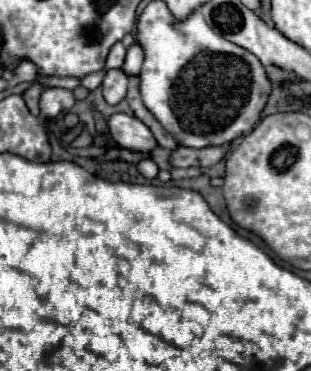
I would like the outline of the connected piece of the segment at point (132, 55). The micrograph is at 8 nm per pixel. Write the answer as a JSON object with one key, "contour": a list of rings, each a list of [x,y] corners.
{"contour":[[[139,44],[129,46],[127,54],[125,54],[125,62],[121,66],[125,76],[137,76],[139,70],[141,70],[141,64],[143,64],[143,50],[141,50],[141,46]]]}

